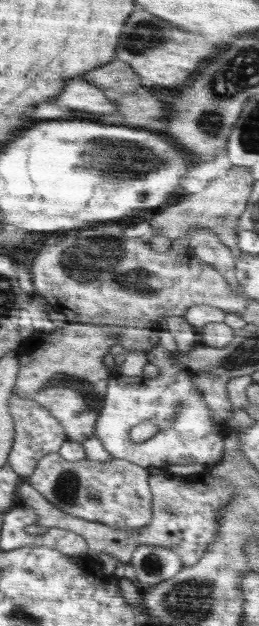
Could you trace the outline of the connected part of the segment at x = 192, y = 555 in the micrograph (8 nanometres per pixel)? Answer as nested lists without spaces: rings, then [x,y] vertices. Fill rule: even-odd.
[[[209,468],[204,472],[187,476],[170,473],[153,474],[147,482],[152,493],[152,520],[143,527],[130,530],[117,529],[103,523],[73,517],[49,503],[28,484],[27,479],[21,479],[16,490],[21,495],[23,503],[38,515],[37,526],[27,526],[27,533],[42,534],[44,530],[51,527],[69,530],[85,538],[88,553],[92,557],[103,551],[116,557],[115,559],[119,559],[123,564],[129,563],[132,552],[137,546],[168,547],[179,556],[184,567],[195,565],[203,557],[209,544],[218,537],[216,529],[220,526],[218,522],[220,511],[230,503],[236,487],[221,478],[212,476]]]

